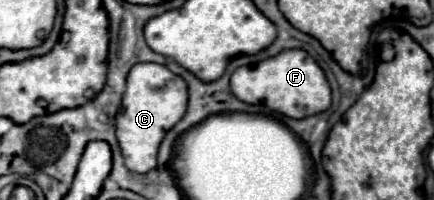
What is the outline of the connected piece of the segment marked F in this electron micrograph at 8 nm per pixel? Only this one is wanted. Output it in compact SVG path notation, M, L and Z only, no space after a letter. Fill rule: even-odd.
M302 49L282 51L276 57L260 61L256 67L240 67L230 77L232 93L248 105L266 105L268 109L292 119L304 119L330 107L330 85L318 63Z

